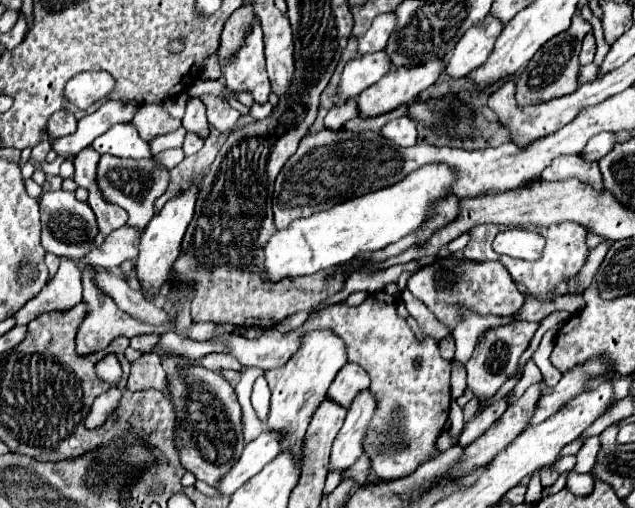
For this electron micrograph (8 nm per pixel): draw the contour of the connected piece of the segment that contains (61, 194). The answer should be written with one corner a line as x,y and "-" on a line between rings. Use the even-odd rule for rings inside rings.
54,190
54,192
44,192
40,204
40,214
42,214
42,246
46,252
52,252
56,256
80,260
84,258
94,242
94,236
98,234
96,228
96,216
88,202
80,202
74,192
66,190

